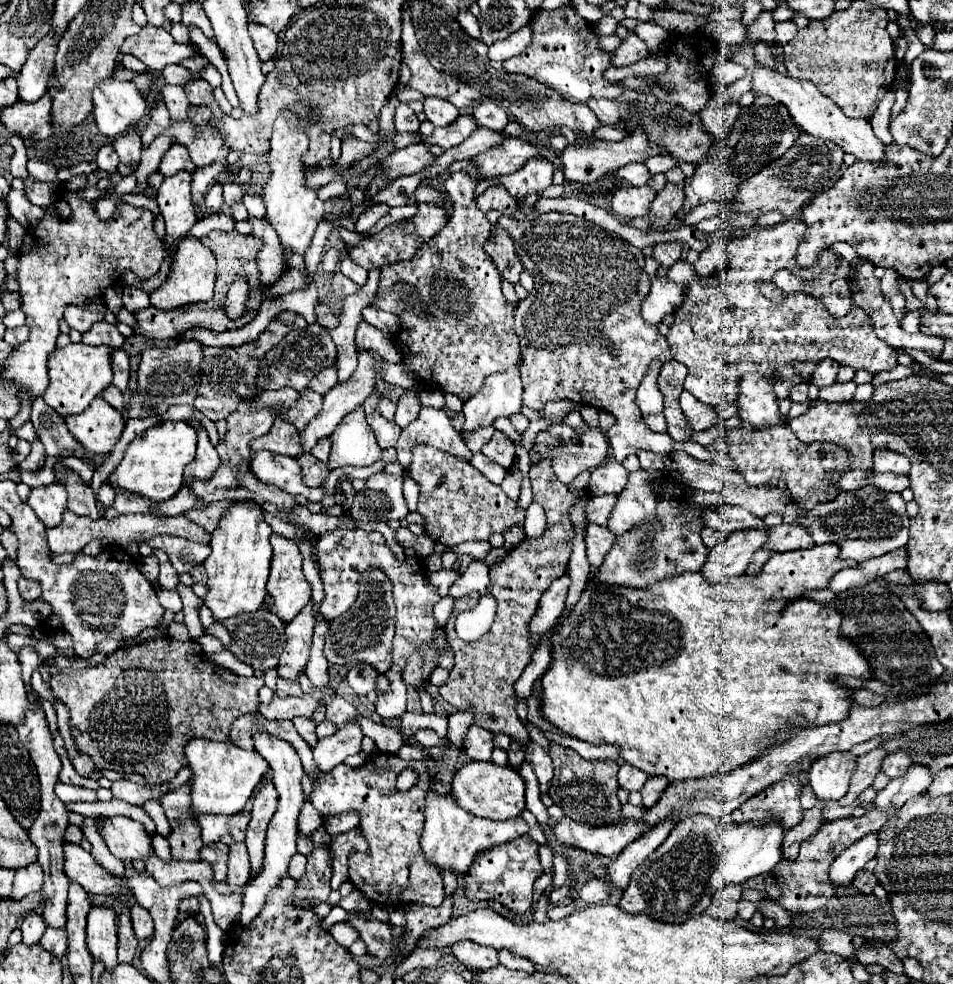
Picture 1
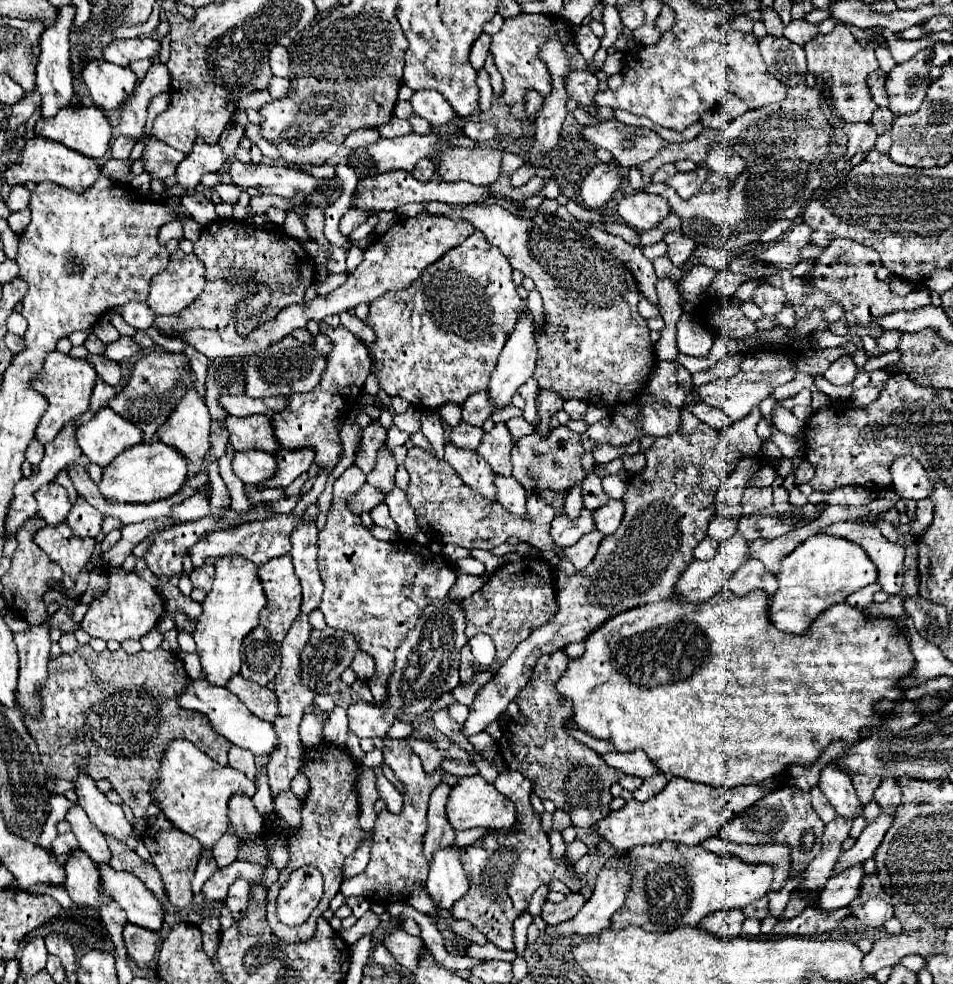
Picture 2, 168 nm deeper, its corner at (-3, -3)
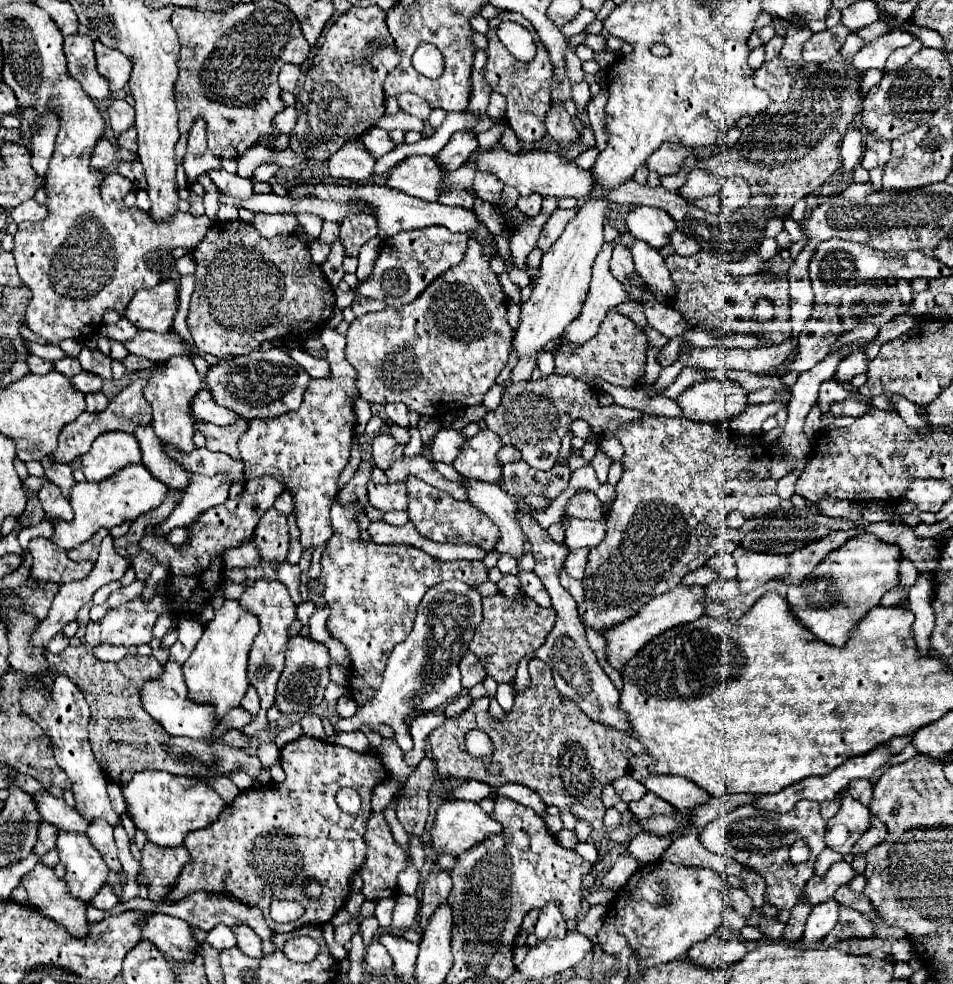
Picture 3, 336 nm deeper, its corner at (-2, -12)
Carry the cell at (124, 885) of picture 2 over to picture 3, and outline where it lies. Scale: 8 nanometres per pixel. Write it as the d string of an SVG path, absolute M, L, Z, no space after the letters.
M147 912L143 918L139 918L139 928L145 940L153 942L173 960L191 960L193 952L197 950L189 924L179 918Z

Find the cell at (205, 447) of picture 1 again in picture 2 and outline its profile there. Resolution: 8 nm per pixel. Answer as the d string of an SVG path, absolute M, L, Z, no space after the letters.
M188 389L184 393L184 397L178 401L174 411L166 419L166 423L158 427L156 437L160 441L168 441L170 447L174 447L182 457L186 457L188 477L194 477L200 471L200 467L204 465L204 457L210 451L210 413L194 389Z

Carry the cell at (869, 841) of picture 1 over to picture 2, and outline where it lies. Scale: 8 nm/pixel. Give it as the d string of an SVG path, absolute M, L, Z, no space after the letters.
M852 867L852 871L844 871L844 875L828 879L824 891L820 893L818 907L822 911L836 911L848 907L850 901L860 893L862 877L864 877L862 867Z

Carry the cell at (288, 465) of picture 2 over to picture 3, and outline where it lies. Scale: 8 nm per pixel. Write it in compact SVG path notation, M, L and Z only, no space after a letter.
M261 476L255 480L245 482L245 490L231 500L225 500L221 506L211 508L209 512L203 512L195 524L189 526L191 536L189 542L183 550L175 550L163 536L155 536L153 528L145 532L141 538L141 548L147 550L157 558L159 564L171 566L171 586L169 586L169 596L173 596L179 602L179 612L175 614L195 614L197 606L213 596L215 590L219 590L221 584L221 574L223 574L223 564L221 564L221 554L227 548L241 546L243 542L251 540L251 534L261 520L263 512L273 506L277 496L283 492L283 484L279 480L271 480L271 476Z

